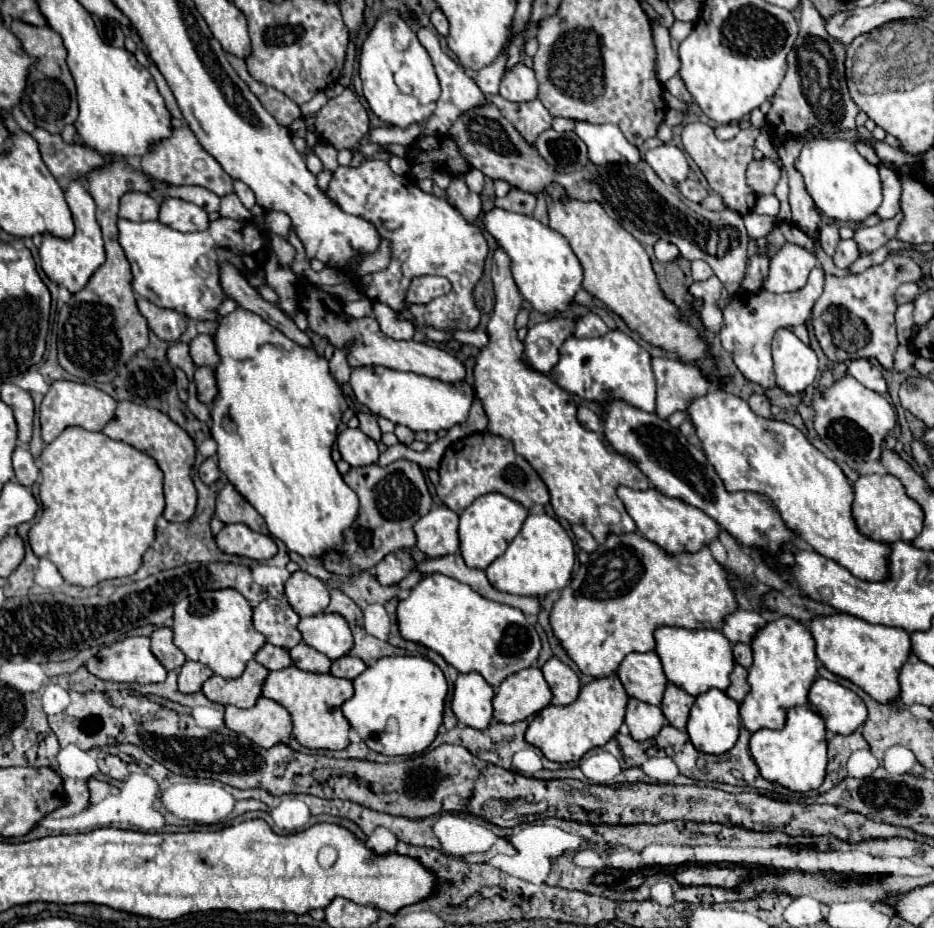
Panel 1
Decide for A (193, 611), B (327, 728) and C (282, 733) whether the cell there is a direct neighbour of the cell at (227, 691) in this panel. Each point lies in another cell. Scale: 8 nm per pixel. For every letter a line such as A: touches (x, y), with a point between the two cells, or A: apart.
A: touches (234, 677)
B: touches (263, 681)
C: touches (243, 707)

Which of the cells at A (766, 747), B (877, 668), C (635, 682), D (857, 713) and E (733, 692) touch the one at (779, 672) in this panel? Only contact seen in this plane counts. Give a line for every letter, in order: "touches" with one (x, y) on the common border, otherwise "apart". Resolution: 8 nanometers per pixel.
A: touches (784, 719)
B: touches (814, 641)
C: apart
D: touches (808, 691)
E: touches (748, 685)

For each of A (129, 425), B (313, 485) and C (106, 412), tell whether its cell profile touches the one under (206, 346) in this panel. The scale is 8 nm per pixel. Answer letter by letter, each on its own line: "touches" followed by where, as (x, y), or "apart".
A: apart
B: touches (216, 351)
C: apart

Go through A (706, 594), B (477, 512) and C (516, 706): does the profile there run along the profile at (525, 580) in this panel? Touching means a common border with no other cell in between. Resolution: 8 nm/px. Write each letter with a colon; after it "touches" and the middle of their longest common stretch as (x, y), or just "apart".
A: touches (569, 581)
B: touches (509, 543)
C: apart

